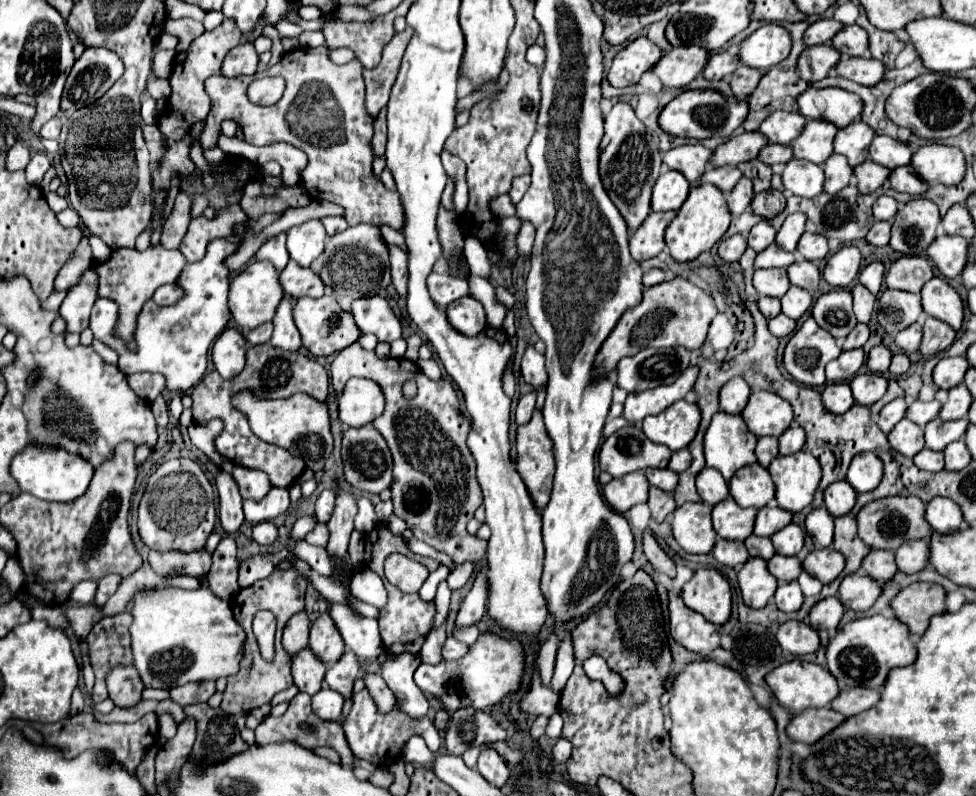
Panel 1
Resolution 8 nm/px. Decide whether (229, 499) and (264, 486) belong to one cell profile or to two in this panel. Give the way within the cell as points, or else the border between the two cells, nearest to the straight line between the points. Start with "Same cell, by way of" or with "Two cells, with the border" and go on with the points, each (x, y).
Two cells, with the border (220, 471), (226, 472), (226, 474), (229, 474), (236, 481), (238, 490), (240, 491), (240, 496), (242, 496), (243, 499)

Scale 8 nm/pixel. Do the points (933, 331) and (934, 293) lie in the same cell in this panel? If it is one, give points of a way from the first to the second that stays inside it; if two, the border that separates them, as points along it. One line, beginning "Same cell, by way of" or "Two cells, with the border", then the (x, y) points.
Two cells, with the border (924, 316), (933, 316), (938, 320), (943, 320), (944, 322), (946, 322), (946, 324), (949, 324), (955, 331), (957, 331)

